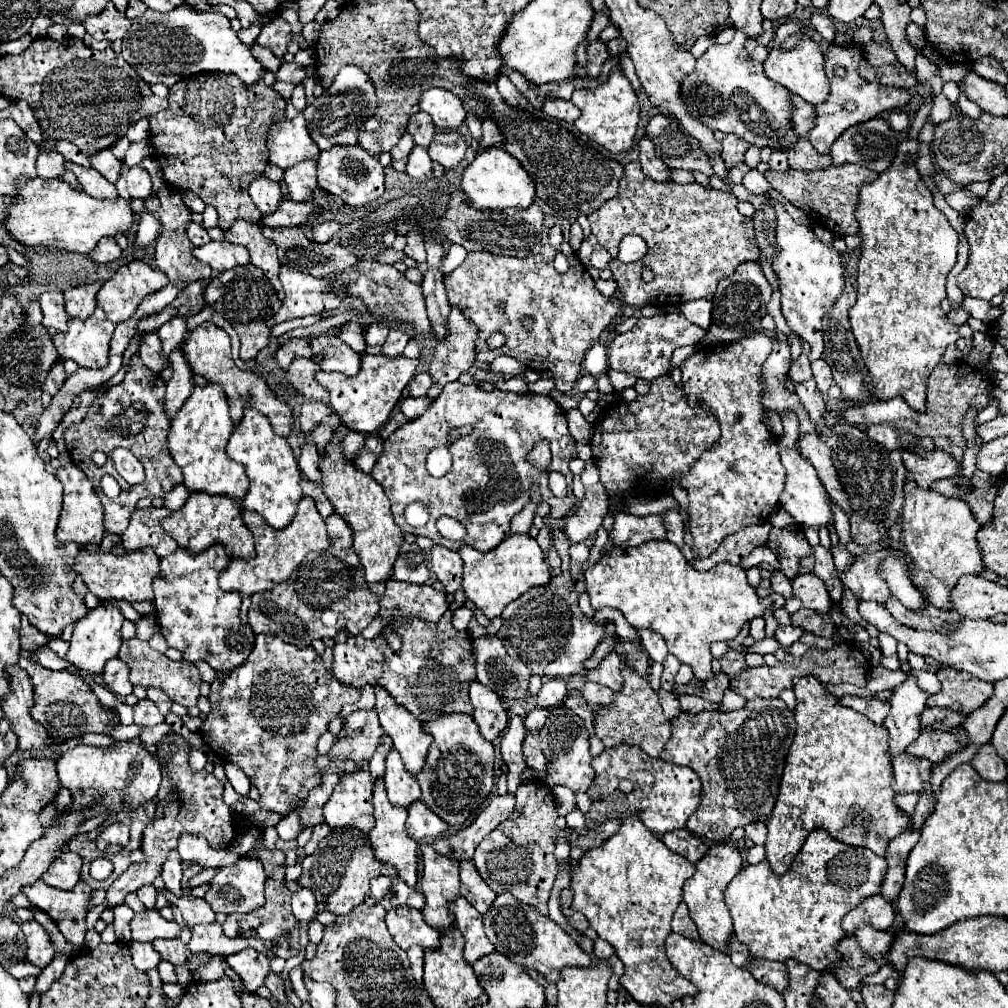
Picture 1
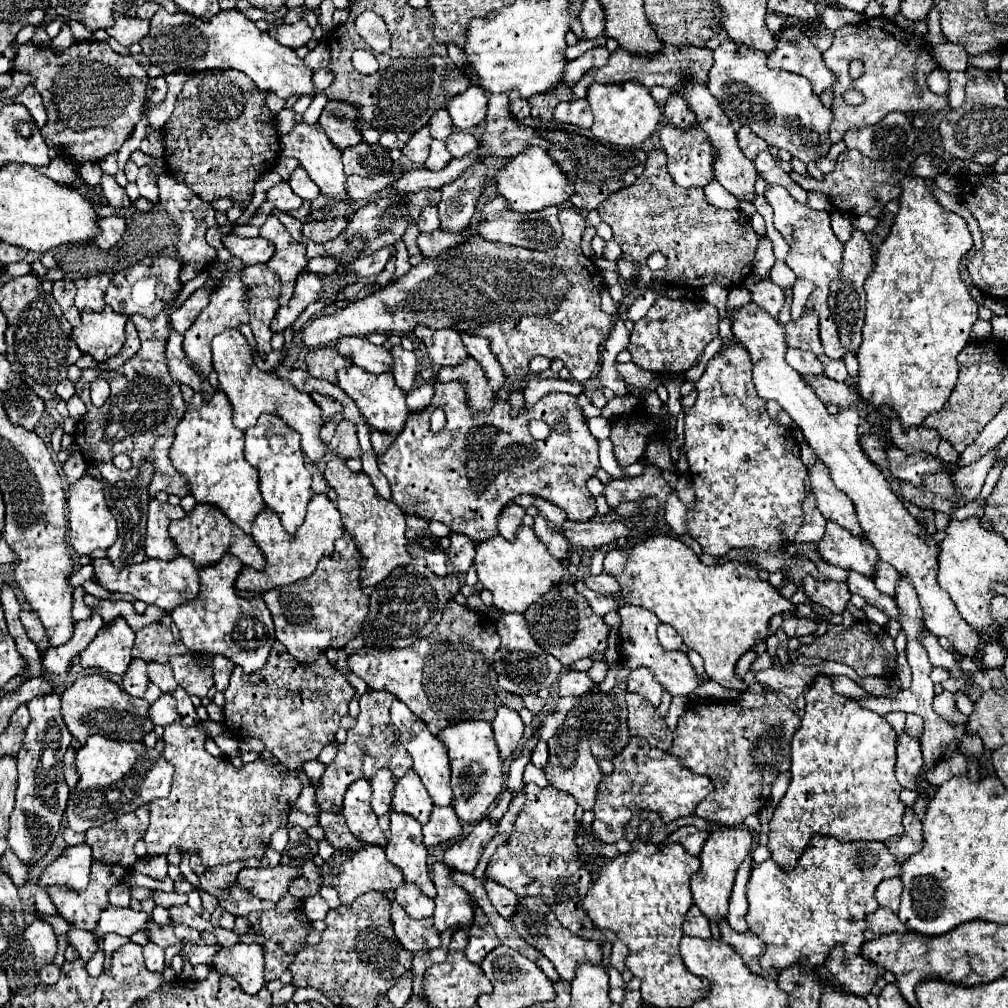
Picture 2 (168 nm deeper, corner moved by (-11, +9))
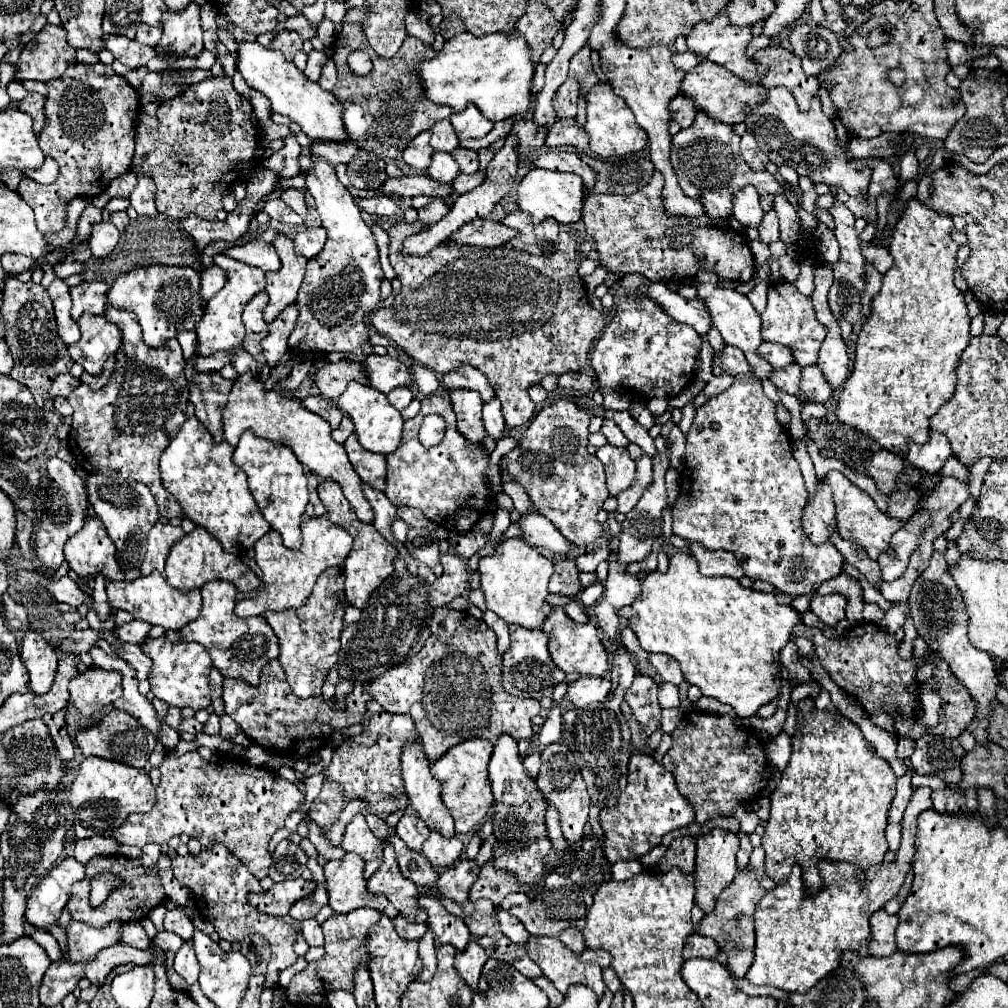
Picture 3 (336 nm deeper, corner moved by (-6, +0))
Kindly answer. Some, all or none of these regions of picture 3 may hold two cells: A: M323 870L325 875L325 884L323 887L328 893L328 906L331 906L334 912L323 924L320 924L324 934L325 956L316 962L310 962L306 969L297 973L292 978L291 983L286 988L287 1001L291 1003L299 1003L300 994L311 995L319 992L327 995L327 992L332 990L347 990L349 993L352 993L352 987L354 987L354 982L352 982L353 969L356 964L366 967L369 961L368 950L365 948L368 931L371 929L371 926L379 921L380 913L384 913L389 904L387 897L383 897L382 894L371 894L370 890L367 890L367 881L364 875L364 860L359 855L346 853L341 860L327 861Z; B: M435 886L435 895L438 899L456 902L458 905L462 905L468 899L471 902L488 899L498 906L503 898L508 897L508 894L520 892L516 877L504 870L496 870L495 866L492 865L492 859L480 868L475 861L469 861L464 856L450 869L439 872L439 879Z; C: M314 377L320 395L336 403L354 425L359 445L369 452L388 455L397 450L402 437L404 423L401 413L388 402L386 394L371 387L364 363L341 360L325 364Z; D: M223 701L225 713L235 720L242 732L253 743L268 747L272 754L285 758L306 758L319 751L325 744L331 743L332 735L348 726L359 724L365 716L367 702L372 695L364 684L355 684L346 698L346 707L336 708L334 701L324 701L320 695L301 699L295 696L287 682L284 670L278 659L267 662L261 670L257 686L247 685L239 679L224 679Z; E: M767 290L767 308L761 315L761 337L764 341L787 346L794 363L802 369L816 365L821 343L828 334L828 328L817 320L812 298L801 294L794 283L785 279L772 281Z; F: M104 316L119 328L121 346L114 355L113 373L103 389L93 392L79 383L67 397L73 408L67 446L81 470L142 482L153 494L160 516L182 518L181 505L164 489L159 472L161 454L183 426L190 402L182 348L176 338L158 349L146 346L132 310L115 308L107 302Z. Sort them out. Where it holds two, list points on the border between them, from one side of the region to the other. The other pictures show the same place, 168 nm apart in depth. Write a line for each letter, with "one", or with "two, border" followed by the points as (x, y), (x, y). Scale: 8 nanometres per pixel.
A: two, border (380, 912), (371, 907), (361, 906), (345, 913), (334, 913)
B: two, border (480, 868), (470, 886), (468, 898)
C: two, border (368, 385), (354, 380), (351, 381), (335, 402)
D: one
E: one
F: one

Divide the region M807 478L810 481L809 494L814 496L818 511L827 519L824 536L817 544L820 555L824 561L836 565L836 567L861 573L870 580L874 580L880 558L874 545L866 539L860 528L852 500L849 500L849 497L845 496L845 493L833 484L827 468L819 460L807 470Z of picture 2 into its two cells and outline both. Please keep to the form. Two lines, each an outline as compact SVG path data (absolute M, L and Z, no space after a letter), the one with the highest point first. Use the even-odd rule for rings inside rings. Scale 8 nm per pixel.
M816 461L807 470L807 478L810 481L809 494L814 496L816 507L822 516L847 529L852 535L864 536L852 500L833 484L827 468L821 461Z
M827 520L824 536L817 549L824 561L874 580L880 558L872 542L865 536L852 535L834 521Z

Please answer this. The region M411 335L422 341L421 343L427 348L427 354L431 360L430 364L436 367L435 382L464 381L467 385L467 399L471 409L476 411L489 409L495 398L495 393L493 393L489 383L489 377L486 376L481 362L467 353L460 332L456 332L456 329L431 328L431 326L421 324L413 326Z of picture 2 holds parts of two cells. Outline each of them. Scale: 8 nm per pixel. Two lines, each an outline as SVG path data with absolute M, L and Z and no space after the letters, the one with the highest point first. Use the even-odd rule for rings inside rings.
M415 325L411 335L417 337L427 348L431 365L436 368L444 365L458 365L464 361L467 353L460 332L449 328L431 328L426 325Z
M471 355L458 365L444 365L436 368L434 380L446 383L453 380L464 381L467 385L468 405L476 411L489 409L495 398L489 377L477 359Z

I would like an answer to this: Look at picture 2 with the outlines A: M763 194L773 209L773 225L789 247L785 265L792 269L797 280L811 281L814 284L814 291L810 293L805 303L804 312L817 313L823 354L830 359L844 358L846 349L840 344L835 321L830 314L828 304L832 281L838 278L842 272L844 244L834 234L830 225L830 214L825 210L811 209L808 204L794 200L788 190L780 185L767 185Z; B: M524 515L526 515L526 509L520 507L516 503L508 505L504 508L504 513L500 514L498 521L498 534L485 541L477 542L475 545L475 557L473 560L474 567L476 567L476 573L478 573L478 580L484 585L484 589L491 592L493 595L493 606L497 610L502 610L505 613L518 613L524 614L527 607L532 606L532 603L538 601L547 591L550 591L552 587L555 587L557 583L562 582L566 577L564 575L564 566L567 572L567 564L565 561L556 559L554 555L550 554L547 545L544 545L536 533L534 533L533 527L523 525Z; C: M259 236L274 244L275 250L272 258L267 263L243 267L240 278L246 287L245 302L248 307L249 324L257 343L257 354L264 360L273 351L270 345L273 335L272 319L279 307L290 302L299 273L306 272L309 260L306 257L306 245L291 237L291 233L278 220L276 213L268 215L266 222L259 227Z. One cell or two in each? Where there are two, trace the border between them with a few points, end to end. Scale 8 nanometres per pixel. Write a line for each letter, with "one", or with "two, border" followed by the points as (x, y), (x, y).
A: one
B: two, border (522, 525), (515, 531), (515, 536), (511, 539), (499, 535)
C: two, border (267, 263), (279, 279), (280, 291), (278, 301), (281, 305)

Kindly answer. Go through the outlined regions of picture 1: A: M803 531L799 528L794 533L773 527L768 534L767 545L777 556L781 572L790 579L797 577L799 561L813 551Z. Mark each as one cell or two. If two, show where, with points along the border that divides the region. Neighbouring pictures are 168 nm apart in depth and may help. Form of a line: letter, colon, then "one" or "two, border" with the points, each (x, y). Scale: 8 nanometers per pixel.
A: one

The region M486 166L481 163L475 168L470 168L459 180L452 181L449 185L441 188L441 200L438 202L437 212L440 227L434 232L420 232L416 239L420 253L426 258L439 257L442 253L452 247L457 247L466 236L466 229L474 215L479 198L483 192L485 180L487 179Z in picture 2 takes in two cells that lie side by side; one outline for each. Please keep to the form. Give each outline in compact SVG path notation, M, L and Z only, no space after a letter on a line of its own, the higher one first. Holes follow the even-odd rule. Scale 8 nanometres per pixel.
M483 163L477 164L459 180L441 188L441 200L437 206L441 231L453 235L466 232L483 192L486 169Z
M438 228L434 232L420 232L416 239L420 253L426 258L439 257L442 253L448 251L452 247L457 247L463 242L466 232L459 235L441 231Z

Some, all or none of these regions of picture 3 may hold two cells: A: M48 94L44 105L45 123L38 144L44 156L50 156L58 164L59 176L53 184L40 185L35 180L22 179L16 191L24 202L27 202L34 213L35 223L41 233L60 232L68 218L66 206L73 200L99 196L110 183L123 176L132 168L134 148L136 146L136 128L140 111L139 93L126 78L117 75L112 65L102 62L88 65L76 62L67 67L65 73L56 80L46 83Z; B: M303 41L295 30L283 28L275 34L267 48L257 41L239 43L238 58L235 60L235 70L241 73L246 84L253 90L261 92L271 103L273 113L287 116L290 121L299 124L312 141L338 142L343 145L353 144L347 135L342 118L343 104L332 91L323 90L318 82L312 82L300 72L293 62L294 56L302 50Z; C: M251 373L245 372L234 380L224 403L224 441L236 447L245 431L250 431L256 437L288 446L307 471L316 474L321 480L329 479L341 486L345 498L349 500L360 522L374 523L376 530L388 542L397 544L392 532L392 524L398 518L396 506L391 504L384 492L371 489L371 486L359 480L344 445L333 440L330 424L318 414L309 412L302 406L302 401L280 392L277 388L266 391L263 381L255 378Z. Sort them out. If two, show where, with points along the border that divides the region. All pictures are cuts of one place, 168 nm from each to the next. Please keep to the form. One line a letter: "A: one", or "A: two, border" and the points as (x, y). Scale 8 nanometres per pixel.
A: one
B: two, border (268, 48), (278, 50), (288, 61), (292, 61)
C: two, border (362, 483), (361, 489), (372, 508), (374, 522)

